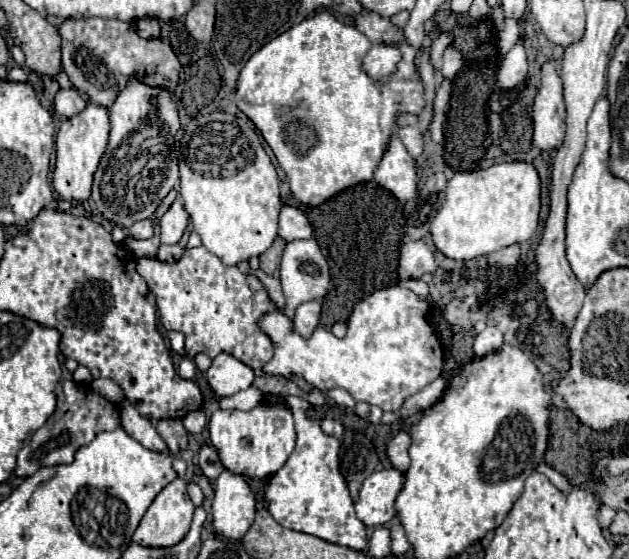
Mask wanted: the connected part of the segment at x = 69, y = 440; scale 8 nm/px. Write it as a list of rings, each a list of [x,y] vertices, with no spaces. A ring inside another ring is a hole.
[[[66,379],[60,381],[56,397],[58,397],[58,407],[54,415],[44,423],[44,427],[40,427],[32,435],[30,443],[18,453],[18,465],[16,465],[18,477],[30,477],[42,467],[70,463],[70,459],[74,459],[74,451],[92,441],[92,433],[98,435],[100,431],[114,431],[114,427],[120,425],[118,409],[108,399],[92,391],[92,387],[88,389],[74,383],[72,379]],[[60,425],[62,425],[62,435],[60,435]]]

